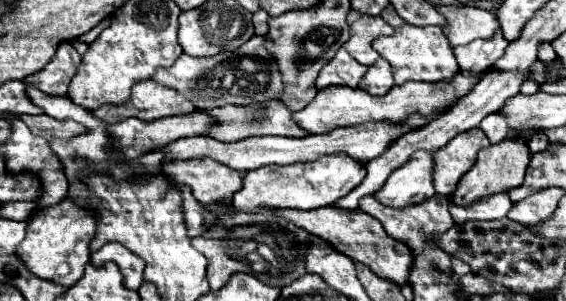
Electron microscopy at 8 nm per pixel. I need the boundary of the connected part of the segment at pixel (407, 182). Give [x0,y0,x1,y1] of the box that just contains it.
[374,151,436,207]

